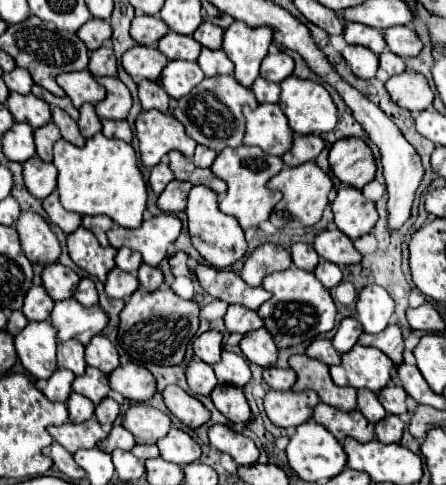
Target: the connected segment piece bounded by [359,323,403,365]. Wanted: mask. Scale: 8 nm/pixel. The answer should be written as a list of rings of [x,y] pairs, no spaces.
[[[395,323],[389,325],[387,329],[383,329],[377,335],[363,333],[359,337],[359,343],[361,345],[367,345],[367,347],[381,349],[395,365],[401,365],[403,363],[403,337],[401,337],[399,325],[395,325]]]

